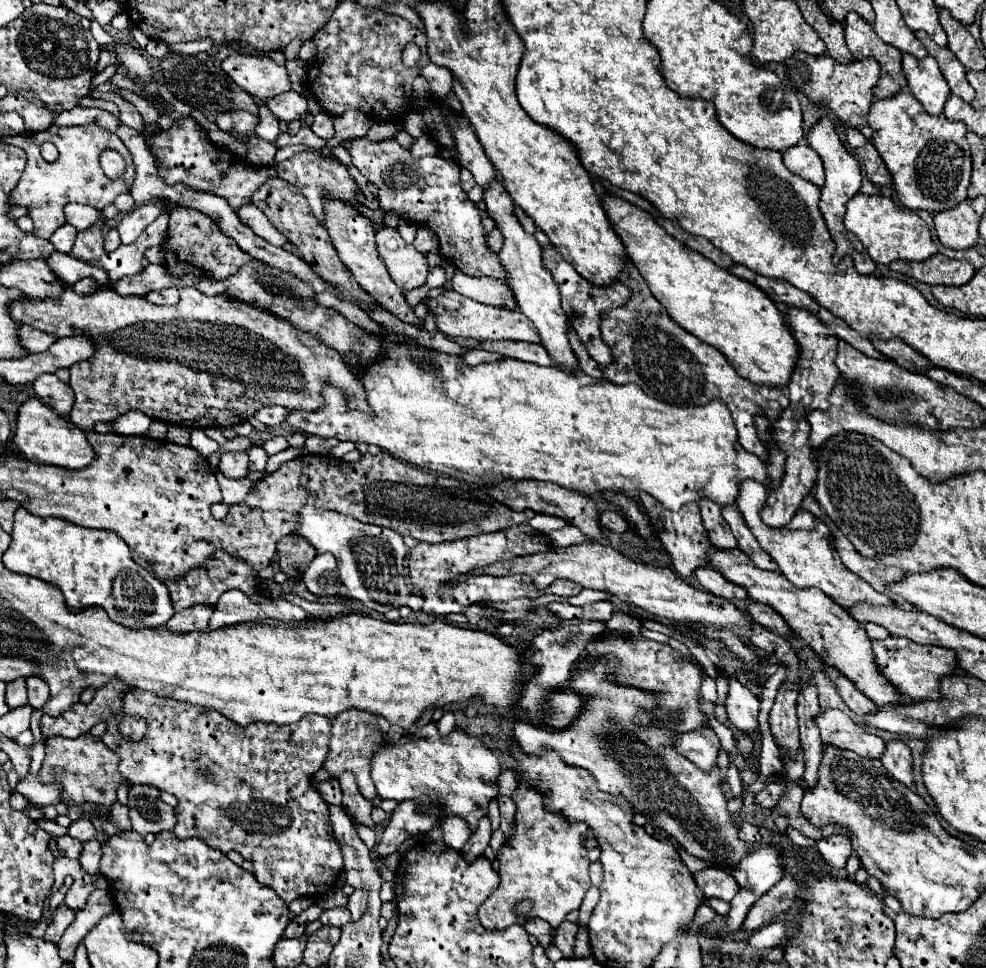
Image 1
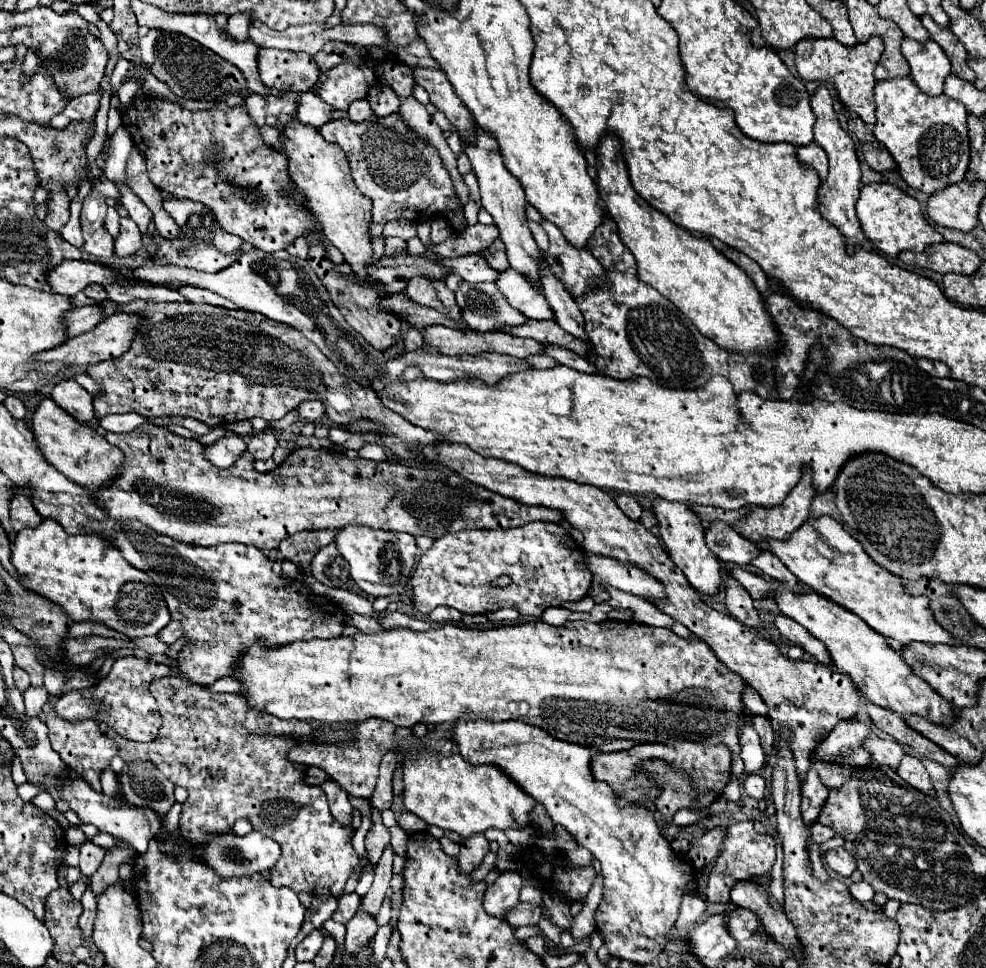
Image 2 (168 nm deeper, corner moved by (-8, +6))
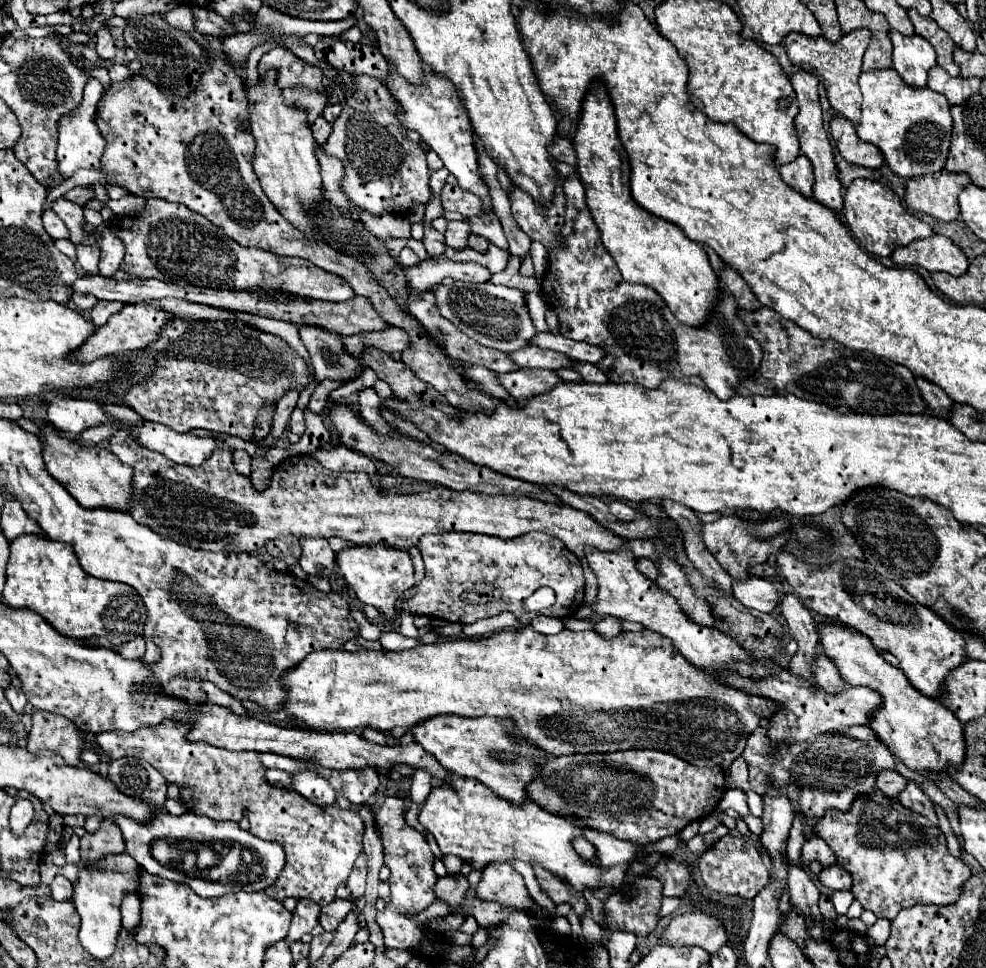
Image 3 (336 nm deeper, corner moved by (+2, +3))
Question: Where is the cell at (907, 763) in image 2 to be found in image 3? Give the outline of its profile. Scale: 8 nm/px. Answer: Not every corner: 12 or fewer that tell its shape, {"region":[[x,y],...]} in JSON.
{"region":[[915,782],[899,796],[905,808],[937,824],[929,796]]}

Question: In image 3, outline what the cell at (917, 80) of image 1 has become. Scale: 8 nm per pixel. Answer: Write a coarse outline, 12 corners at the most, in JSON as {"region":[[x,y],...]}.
{"region":[[889,30],[893,68],[915,88],[927,84],[933,46]]}

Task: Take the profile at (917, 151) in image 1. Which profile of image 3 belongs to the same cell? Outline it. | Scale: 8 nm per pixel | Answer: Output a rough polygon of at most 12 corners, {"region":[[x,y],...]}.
{"region":[[893,68],[861,72],[857,136],[903,180],[943,170],[951,112]]}

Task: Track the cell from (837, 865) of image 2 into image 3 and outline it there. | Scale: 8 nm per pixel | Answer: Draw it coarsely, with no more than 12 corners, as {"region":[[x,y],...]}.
{"region":[[823,868],[819,880],[829,890],[851,890],[851,874]]}

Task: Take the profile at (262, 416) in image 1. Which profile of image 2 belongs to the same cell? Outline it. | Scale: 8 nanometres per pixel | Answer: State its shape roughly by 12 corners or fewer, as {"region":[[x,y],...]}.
{"region":[[321,401],[297,405],[299,421],[315,423],[325,415]]}

